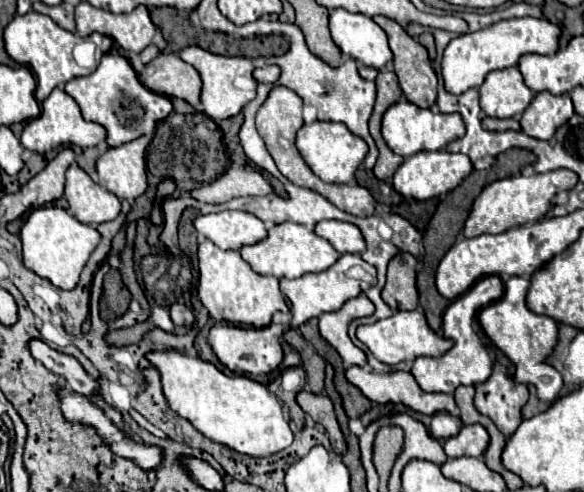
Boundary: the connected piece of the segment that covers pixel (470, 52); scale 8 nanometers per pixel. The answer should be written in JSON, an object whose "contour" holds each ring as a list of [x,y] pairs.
{"contour":[[[521,17],[521,19],[507,19],[493,23],[481,31],[465,33],[447,45],[441,61],[441,75],[445,81],[445,89],[453,95],[461,95],[471,87],[479,87],[487,73],[495,69],[507,69],[517,65],[519,57],[525,53],[539,53],[539,55],[553,55],[559,45],[559,33],[561,29],[547,19],[533,19],[533,17]]]}

